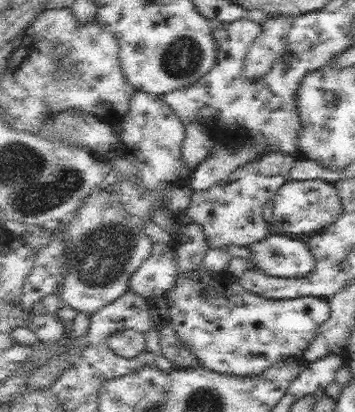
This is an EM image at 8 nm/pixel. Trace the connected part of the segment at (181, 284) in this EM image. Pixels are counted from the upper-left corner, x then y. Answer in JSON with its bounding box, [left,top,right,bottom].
[168,265,333,376]

